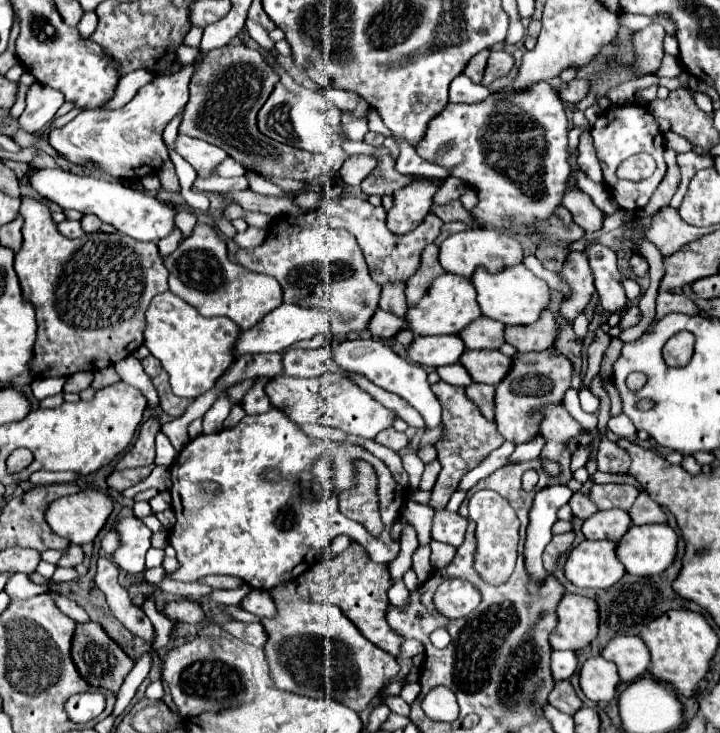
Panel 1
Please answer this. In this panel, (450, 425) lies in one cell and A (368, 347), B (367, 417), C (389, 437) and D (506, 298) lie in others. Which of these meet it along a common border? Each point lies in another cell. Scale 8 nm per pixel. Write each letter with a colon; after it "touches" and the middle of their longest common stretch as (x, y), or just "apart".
A: touches (439, 403)
B: apart
C: apart
D: apart

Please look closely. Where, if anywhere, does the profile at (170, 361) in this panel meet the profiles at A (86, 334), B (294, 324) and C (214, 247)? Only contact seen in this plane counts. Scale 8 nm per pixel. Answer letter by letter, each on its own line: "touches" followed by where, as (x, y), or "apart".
A: touches (147, 310)
B: touches (234, 344)
C: touches (202, 313)

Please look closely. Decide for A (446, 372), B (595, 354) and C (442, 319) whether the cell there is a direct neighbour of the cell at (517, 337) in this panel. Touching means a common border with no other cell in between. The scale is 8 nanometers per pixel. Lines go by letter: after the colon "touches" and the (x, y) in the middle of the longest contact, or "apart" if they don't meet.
A: apart
B: apart
C: apart

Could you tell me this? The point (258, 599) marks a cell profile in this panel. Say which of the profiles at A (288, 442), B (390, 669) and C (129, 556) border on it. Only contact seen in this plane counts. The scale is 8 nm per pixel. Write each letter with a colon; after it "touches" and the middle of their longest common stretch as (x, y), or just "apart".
A: touches (261, 589)
B: touches (275, 607)
C: apart

